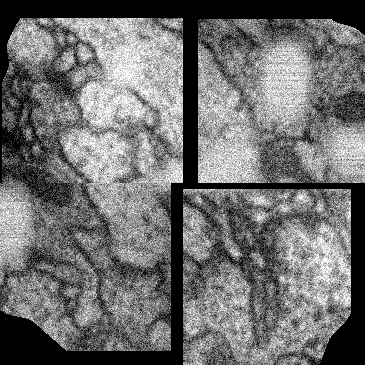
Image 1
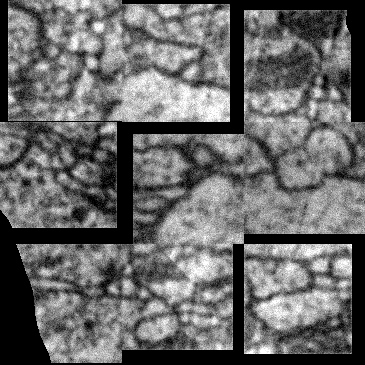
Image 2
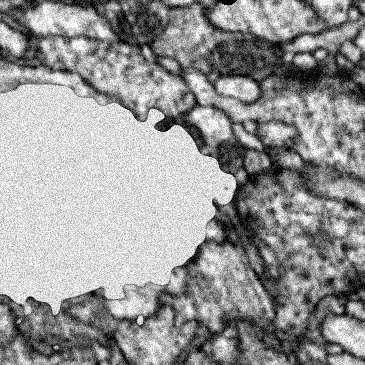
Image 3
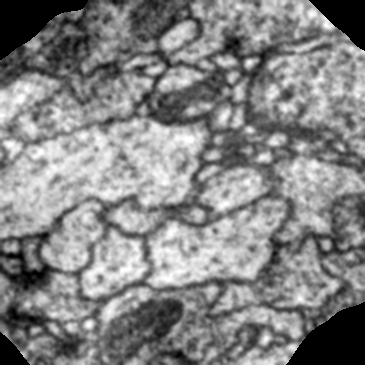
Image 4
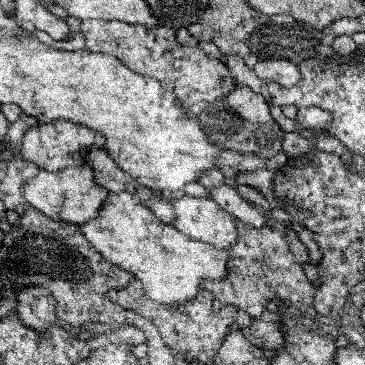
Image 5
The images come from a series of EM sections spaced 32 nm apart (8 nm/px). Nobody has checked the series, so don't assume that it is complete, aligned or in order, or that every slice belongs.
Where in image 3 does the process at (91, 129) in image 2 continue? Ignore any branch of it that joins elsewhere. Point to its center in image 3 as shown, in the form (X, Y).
(219, 280)

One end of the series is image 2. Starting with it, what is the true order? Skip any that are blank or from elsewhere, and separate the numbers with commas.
2, 4, 1, 5, 3

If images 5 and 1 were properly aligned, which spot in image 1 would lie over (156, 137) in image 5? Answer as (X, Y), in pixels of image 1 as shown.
(213, 143)

